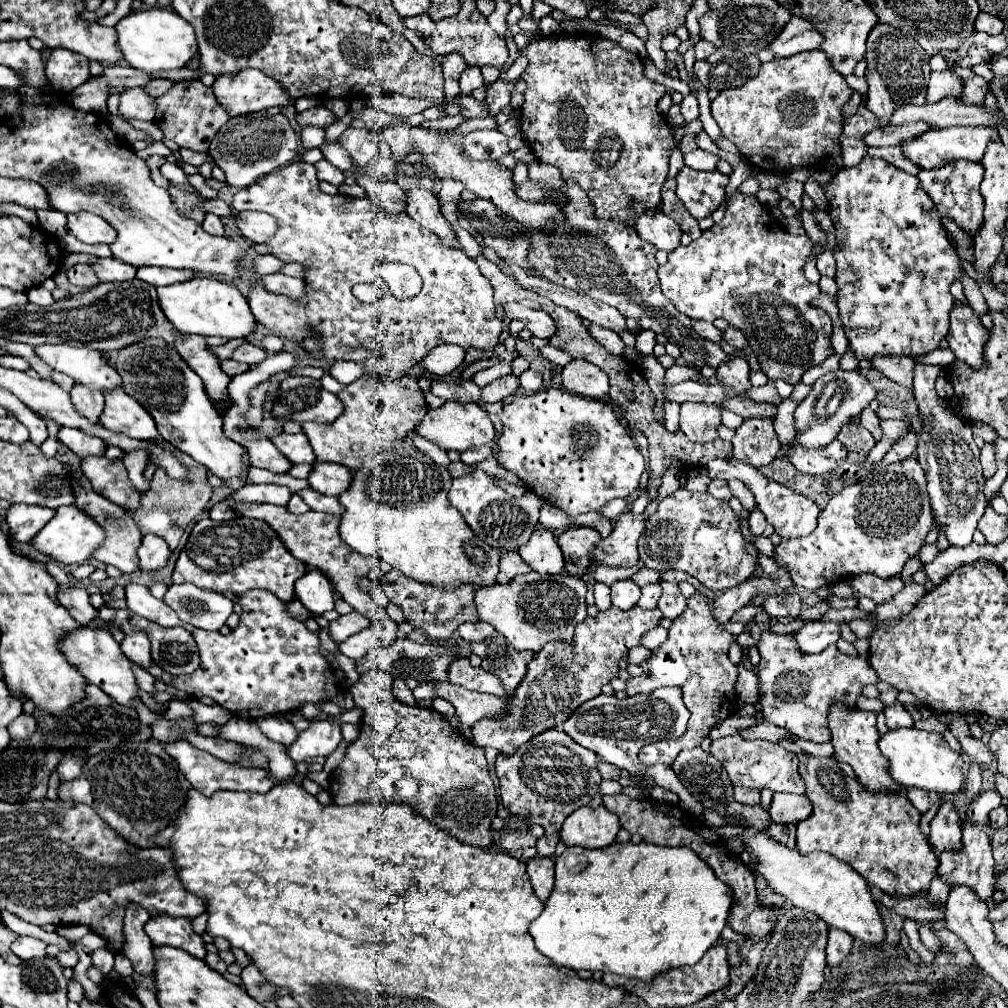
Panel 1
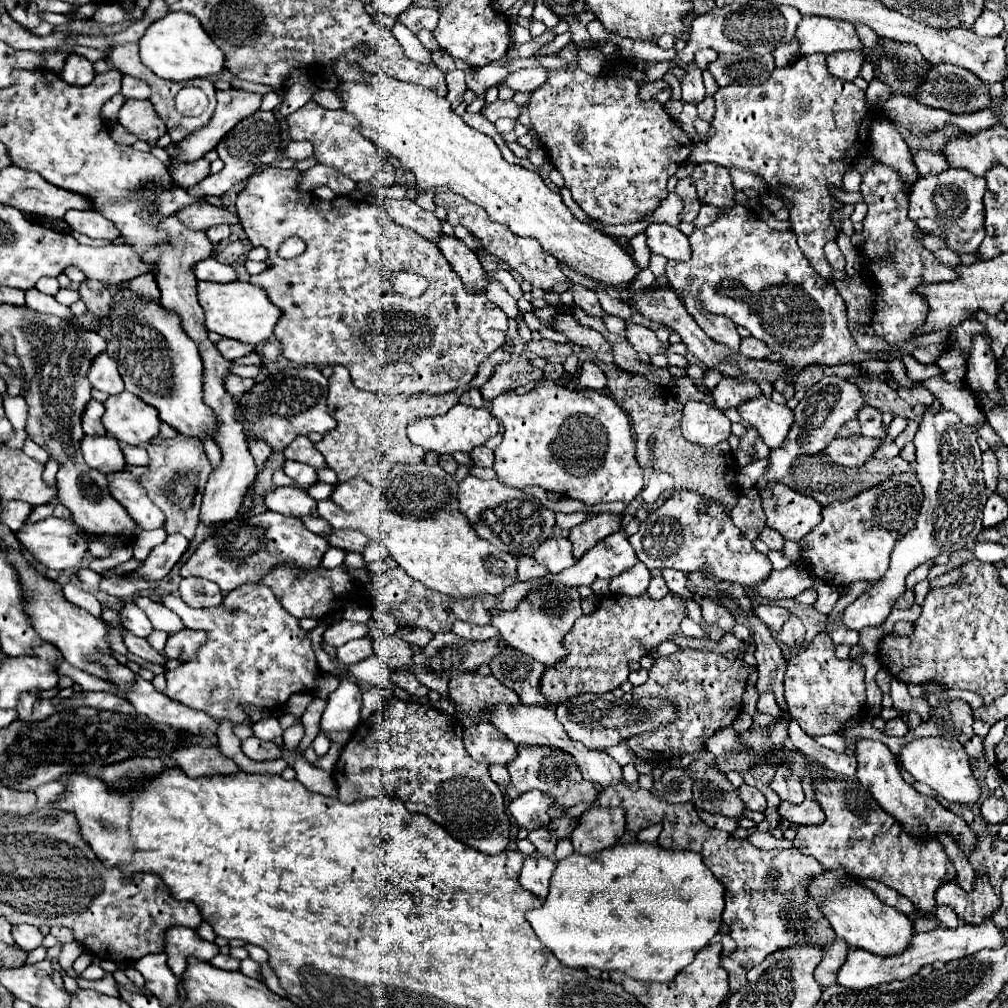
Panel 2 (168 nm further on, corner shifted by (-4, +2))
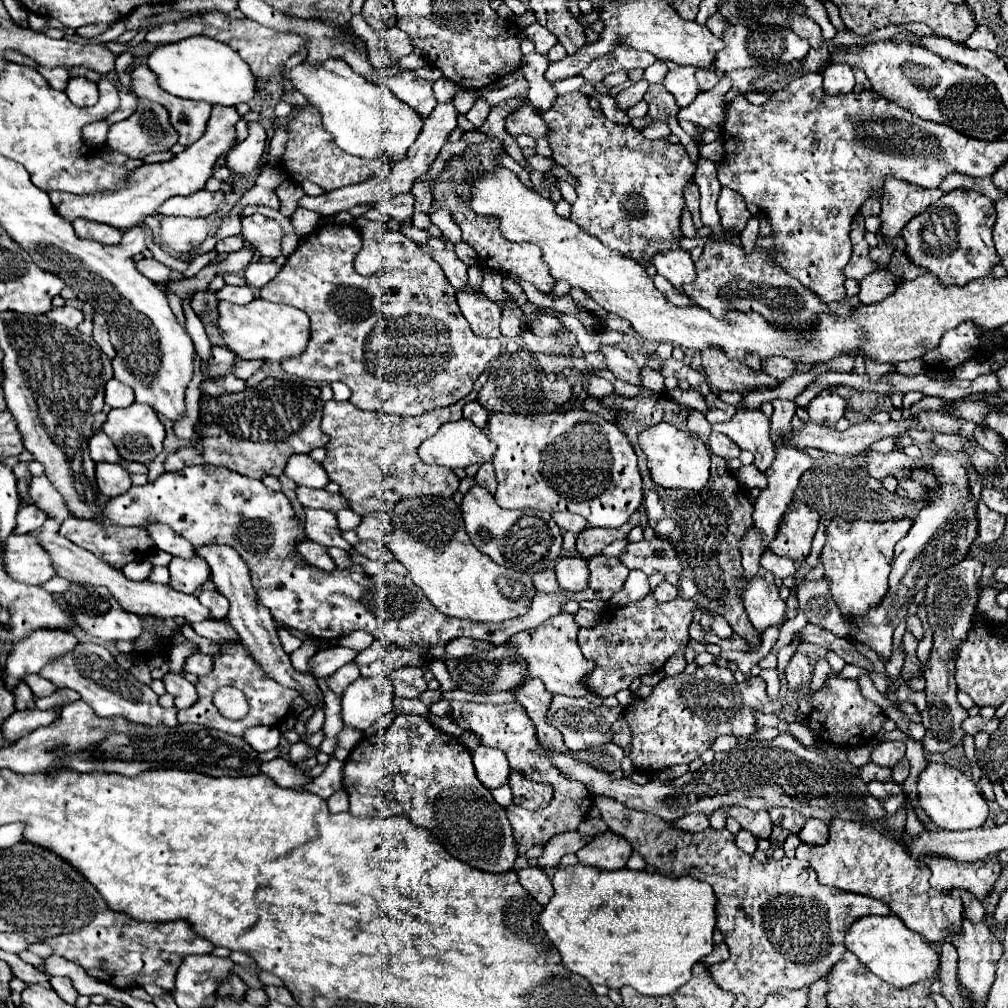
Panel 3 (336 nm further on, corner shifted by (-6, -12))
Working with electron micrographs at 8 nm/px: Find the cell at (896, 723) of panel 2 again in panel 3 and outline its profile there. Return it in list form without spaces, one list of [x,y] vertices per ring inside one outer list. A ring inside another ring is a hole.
[[[903,740],[883,742],[883,744],[879,744],[879,746],[873,748],[871,762],[881,764],[881,766],[891,766],[891,768],[893,768],[903,756],[905,756],[905,742],[903,742]]]

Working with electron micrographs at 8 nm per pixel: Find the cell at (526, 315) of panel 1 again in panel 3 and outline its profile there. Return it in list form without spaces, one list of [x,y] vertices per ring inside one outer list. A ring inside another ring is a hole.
[[[607,344],[601,346],[599,352],[605,356],[607,366],[615,374],[615,378],[625,380],[625,382],[635,384],[635,386],[641,386],[641,368],[635,364],[633,358],[629,358],[617,346],[607,346]]]

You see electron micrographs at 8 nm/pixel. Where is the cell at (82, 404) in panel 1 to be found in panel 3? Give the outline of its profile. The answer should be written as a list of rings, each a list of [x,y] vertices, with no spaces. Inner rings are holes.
[[[97,432],[89,440],[89,452],[93,462],[121,462],[121,456],[105,432]]]

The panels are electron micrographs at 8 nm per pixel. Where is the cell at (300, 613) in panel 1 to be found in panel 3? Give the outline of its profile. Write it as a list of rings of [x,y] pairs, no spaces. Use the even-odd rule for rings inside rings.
[[[187,466],[177,472],[165,472],[155,482],[133,486],[127,494],[111,498],[99,520],[103,524],[143,526],[161,522],[171,526],[179,536],[195,546],[225,544],[239,552],[251,572],[251,582],[257,602],[271,610],[271,616],[289,628],[305,632],[309,638],[335,640],[355,630],[365,630],[373,638],[385,642],[387,648],[407,648],[423,656],[439,658],[445,654],[445,644],[459,636],[471,636],[495,646],[505,644],[513,634],[539,626],[543,620],[561,612],[567,600],[611,600],[627,580],[629,570],[619,564],[619,558],[595,556],[589,558],[589,588],[577,594],[559,592],[559,596],[537,594],[531,610],[515,620],[499,624],[475,624],[443,616],[423,596],[419,586],[409,576],[387,572],[385,578],[367,574],[361,566],[355,570],[323,572],[307,564],[295,546],[307,540],[303,524],[295,518],[295,510],[283,492],[273,492],[261,480],[247,478],[221,466]]]

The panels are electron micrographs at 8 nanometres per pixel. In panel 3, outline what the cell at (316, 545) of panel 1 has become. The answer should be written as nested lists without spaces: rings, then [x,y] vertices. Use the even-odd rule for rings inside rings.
[[[415,666],[397,668],[395,672],[391,672],[389,680],[395,688],[395,696],[401,696],[401,698],[419,698],[427,690],[423,670]]]

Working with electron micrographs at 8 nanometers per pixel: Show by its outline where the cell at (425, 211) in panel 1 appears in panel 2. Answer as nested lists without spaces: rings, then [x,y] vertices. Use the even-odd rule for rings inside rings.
[[[443,234],[443,238],[439,238],[437,246],[441,248],[443,256],[451,262],[453,270],[457,270],[457,274],[465,282],[467,290],[485,292],[485,288],[487,288],[485,270],[483,270],[481,262],[477,260],[475,252],[471,248],[467,248],[465,242],[461,242],[455,236],[445,236]]]

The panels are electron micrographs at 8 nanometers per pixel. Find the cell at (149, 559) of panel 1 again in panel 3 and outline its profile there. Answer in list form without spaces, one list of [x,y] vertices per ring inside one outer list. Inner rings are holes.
[[[195,556],[195,560],[173,558],[169,570],[171,570],[171,588],[187,594],[193,594],[197,588],[205,586],[207,580],[211,578],[209,564],[199,556]]]

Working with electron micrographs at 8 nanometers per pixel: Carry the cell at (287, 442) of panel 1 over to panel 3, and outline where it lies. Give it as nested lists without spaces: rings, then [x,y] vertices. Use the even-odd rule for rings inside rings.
[[[293,454],[287,460],[285,476],[291,478],[295,484],[307,486],[307,488],[325,488],[329,484],[329,478],[327,478],[323,466],[317,464],[307,454]]]

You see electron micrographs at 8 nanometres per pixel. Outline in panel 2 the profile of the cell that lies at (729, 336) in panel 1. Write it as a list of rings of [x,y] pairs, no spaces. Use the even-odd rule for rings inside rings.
[[[749,336],[749,338],[743,338],[741,340],[741,346],[739,346],[739,352],[747,358],[767,358],[771,356],[771,350],[757,338]]]

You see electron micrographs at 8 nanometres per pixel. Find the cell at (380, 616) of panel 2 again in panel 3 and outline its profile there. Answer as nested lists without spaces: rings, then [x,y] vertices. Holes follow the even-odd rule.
[[[375,640],[367,650],[363,650],[363,652],[359,652],[359,654],[357,654],[355,662],[357,662],[359,666],[369,664],[369,662],[377,662],[379,658],[383,658],[383,656],[385,656],[385,652],[387,652],[387,648],[383,648],[383,644],[379,644],[379,640]]]

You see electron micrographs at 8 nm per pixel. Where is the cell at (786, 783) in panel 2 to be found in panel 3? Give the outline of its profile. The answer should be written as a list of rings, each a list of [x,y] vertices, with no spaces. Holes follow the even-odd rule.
[[[773,808],[771,812],[769,812],[769,816],[771,816],[771,820],[773,820],[773,824],[775,826],[781,826],[781,828],[785,828],[789,834],[799,834],[799,830],[803,828],[803,824],[805,824],[805,818],[803,816],[799,816],[799,812],[795,812],[795,810],[791,810],[791,808]]]

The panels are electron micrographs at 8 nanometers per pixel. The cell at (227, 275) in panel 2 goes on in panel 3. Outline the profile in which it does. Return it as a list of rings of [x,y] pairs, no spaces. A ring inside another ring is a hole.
[[[223,286],[217,292],[217,296],[219,296],[219,300],[229,300],[229,302],[241,304],[241,306],[249,304],[255,298],[253,290],[249,286],[243,286],[243,288],[239,288],[239,286]]]

